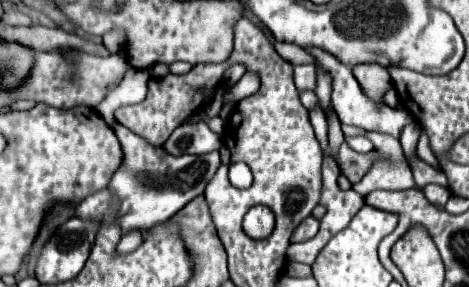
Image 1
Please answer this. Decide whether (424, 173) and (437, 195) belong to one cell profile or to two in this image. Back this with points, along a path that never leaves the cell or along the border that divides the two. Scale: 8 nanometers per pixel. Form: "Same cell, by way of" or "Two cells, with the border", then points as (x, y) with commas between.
Two cells, with the border (421, 189), (424, 186), (427, 186), (431, 183), (438, 183), (444, 187)

